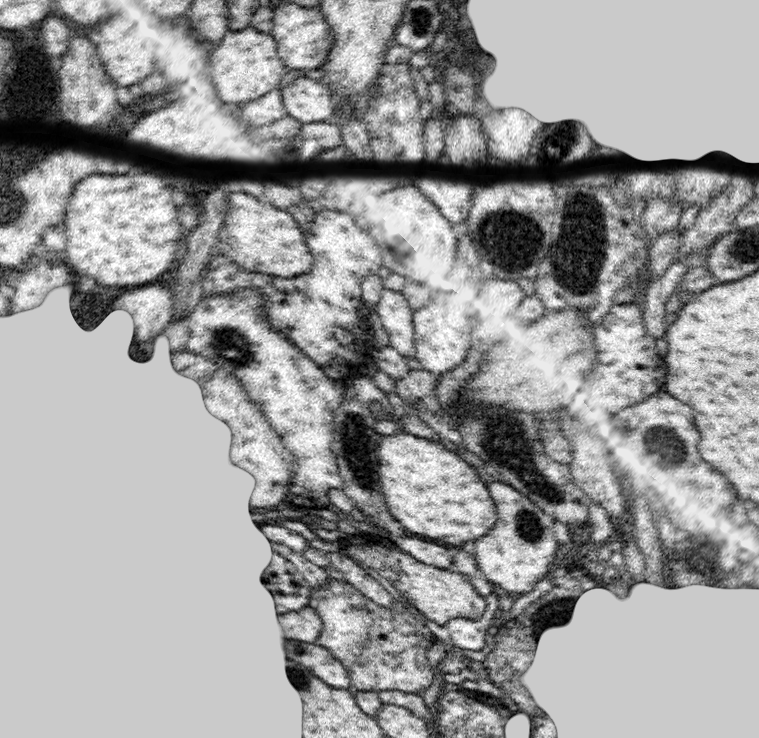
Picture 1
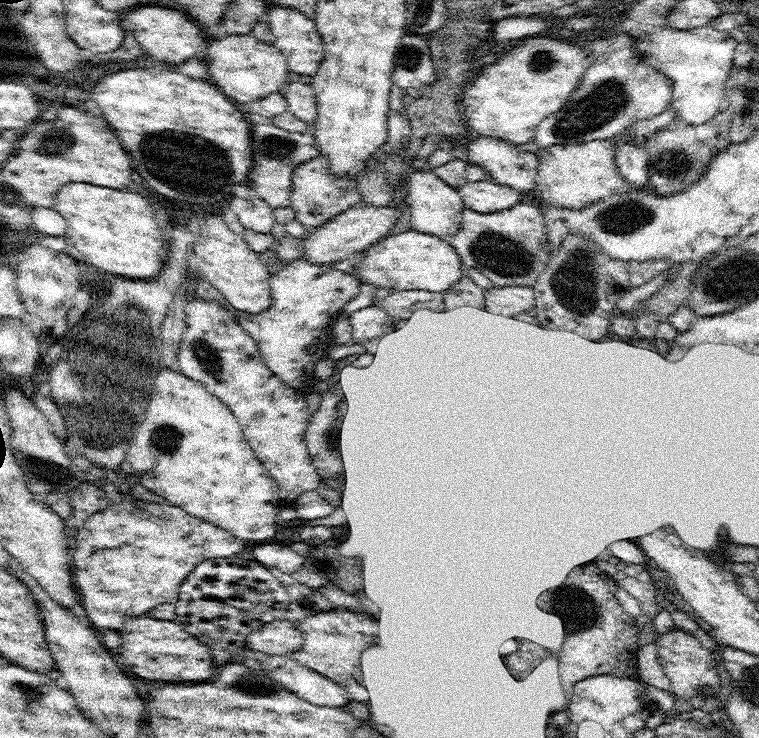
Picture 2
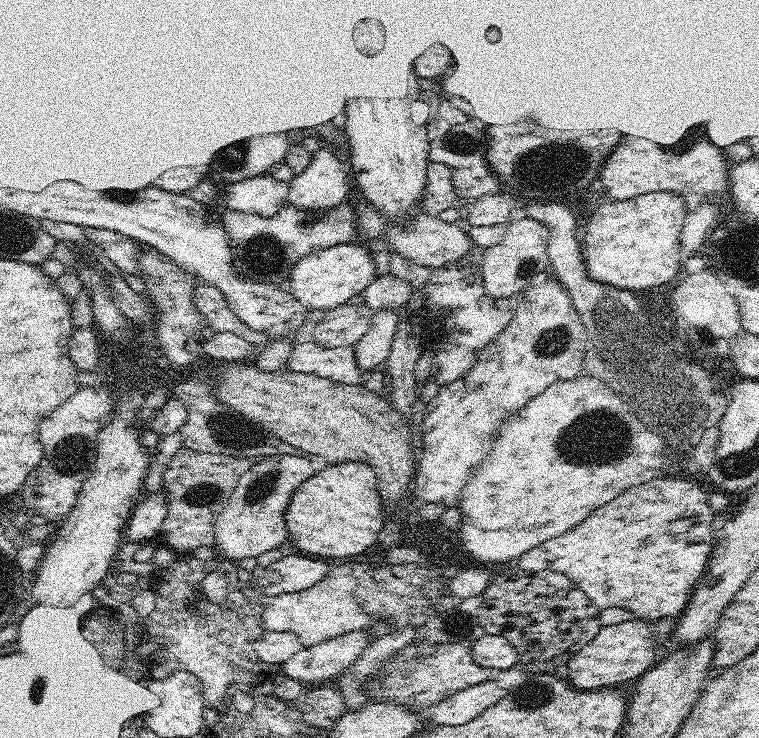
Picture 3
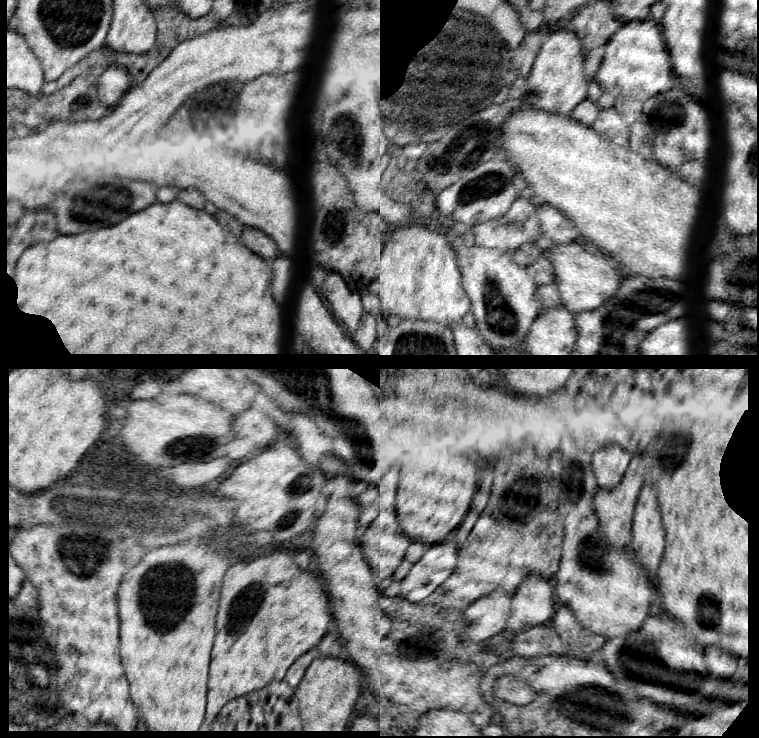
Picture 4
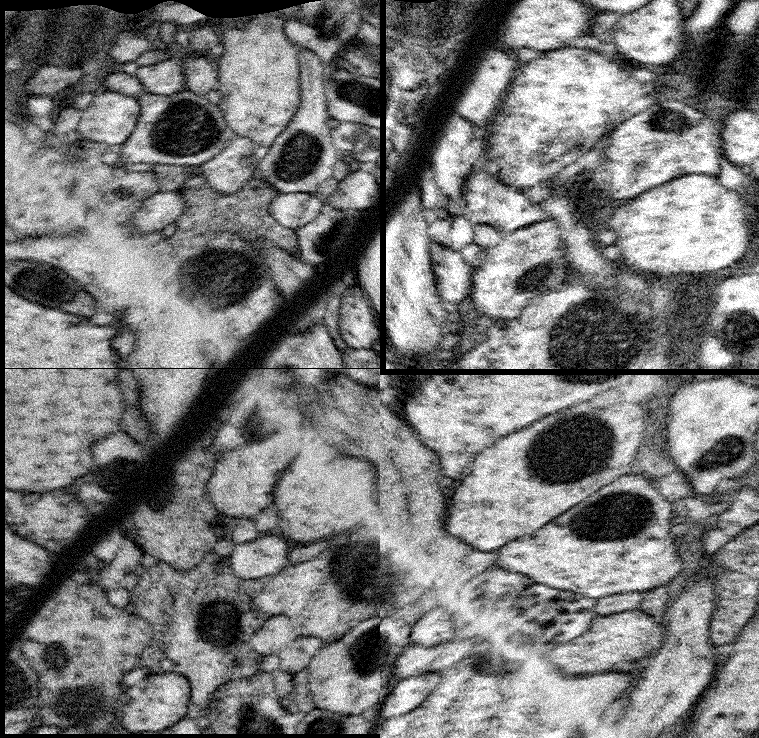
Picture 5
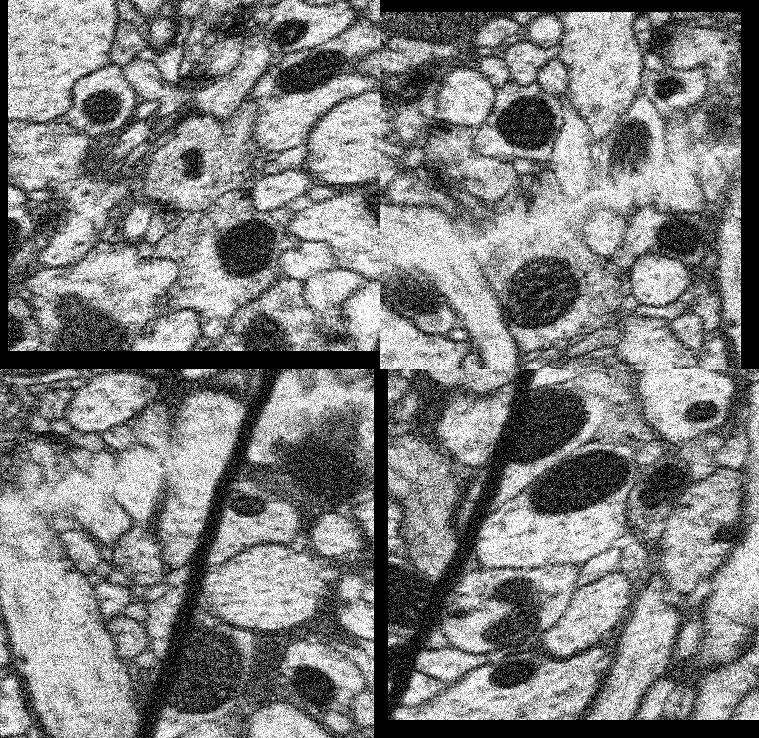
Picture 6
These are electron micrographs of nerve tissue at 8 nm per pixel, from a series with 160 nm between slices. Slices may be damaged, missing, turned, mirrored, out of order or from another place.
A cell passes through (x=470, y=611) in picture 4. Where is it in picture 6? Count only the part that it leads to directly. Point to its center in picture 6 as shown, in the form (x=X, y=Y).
(x=307, y=258)

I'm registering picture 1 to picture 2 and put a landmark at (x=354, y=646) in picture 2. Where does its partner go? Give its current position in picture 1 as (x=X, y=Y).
(x=360, y=636)

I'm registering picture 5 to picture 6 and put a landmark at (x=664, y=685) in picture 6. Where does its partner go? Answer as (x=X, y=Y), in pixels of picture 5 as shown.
(x=694, y=726)

